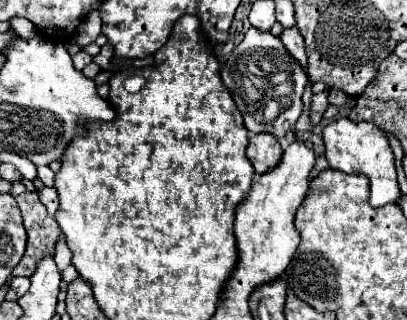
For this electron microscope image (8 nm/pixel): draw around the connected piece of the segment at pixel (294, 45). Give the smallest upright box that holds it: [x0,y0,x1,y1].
[280,27,308,69]

